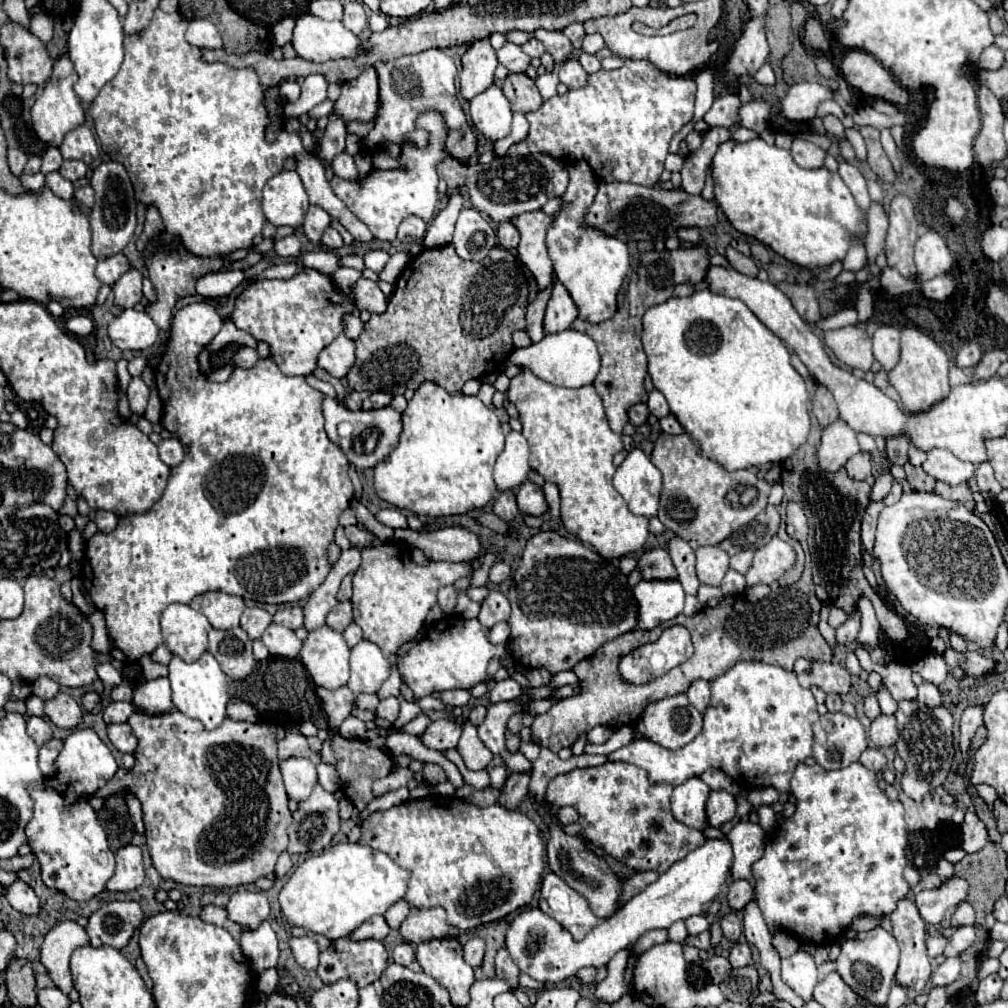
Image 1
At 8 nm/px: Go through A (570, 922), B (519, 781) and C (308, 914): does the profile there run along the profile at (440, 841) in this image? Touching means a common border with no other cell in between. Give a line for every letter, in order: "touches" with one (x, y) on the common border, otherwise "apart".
A: touches (541, 879)
B: touches (506, 808)
C: touches (393, 861)

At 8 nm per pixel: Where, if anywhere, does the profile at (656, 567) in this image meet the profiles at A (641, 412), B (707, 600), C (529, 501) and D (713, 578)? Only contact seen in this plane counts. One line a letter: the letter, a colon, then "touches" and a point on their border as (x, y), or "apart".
A: apart
B: apart
C: apart
D: apart

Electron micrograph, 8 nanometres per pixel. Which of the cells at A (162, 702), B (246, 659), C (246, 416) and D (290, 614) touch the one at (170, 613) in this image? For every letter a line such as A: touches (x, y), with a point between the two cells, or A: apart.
A: apart
B: touches (207, 639)
C: touches (162, 613)
D: apart

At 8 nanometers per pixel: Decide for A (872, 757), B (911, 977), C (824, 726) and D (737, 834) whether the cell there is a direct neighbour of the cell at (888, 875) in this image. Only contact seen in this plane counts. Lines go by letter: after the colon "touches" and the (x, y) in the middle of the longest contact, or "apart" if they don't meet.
A: touches (866, 767)
B: touches (896, 903)
C: touches (835, 768)
D: touches (759, 858)

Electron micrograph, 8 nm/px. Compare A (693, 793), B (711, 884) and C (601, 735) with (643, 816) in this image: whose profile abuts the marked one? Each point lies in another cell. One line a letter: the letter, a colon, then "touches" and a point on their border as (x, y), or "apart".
A: touches (679, 820)
B: touches (684, 857)
C: apart

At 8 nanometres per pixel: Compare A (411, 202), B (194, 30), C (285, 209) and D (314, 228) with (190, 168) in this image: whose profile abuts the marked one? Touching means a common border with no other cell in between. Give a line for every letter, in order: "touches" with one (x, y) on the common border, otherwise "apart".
A: touches (350, 210)
B: touches (189, 42)
C: touches (262, 191)
D: touches (323, 209)

